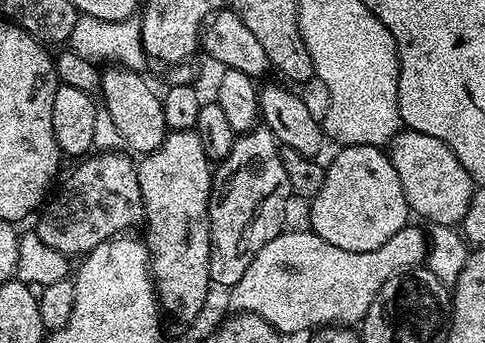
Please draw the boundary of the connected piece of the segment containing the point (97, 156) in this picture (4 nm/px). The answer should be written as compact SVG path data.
M120 150L97 151L77 164L80 165L65 178L64 185L55 189L56 197L54 192L51 199L39 209L34 224L38 238L42 238L46 246L54 246L54 250L69 258L83 257L111 236L132 230L144 218L137 165L131 155Z

